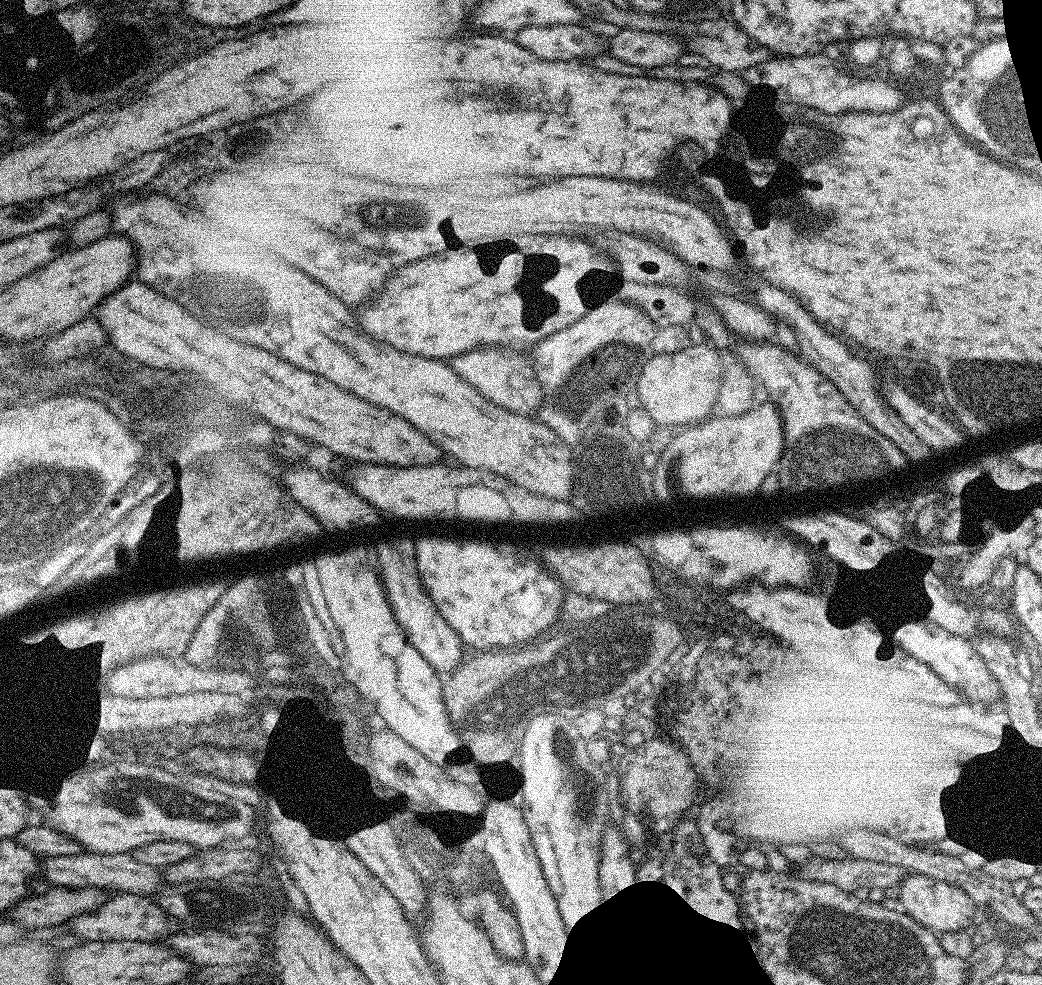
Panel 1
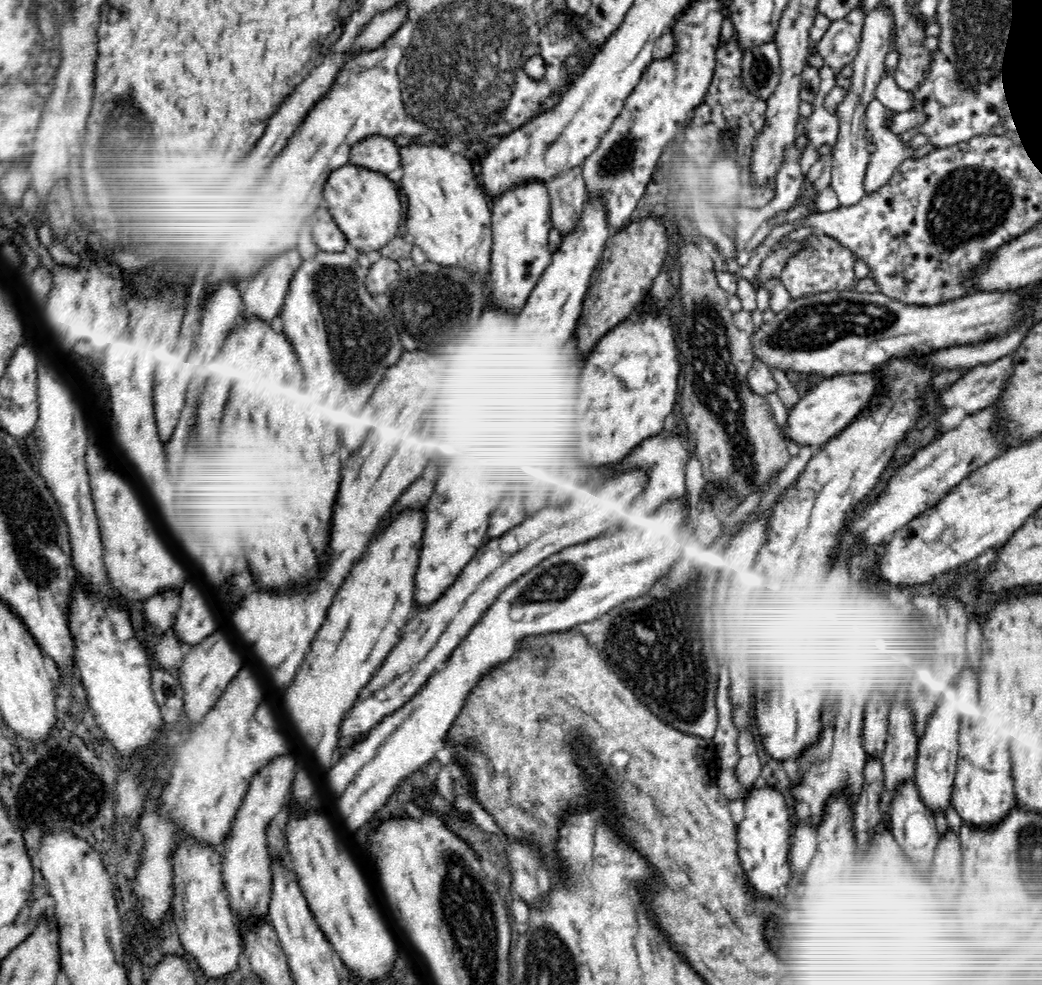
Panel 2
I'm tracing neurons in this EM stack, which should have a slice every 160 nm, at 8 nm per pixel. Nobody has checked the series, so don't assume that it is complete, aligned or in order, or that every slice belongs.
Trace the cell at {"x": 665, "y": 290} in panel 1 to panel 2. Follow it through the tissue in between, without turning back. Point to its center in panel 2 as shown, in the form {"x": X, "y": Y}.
{"x": 262, "y": 294}

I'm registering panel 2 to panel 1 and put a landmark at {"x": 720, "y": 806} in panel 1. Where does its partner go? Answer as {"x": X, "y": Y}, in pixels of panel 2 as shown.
{"x": 829, "y": 185}

